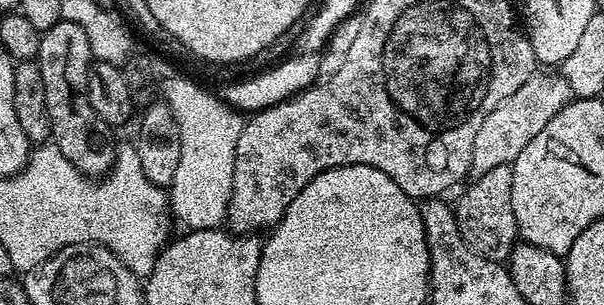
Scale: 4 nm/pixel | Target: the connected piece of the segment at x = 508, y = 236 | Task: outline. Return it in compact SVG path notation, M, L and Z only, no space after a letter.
M512 165L494 166L486 174L475 177L473 184L460 196L454 215L462 238L482 258L507 261L512 247L518 242L514 206L510 206L510 186L512 185Z

